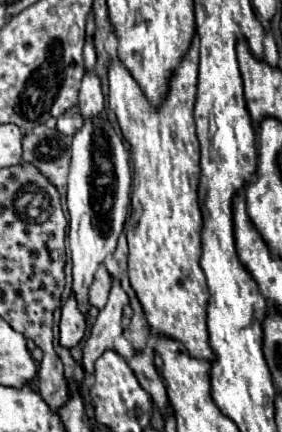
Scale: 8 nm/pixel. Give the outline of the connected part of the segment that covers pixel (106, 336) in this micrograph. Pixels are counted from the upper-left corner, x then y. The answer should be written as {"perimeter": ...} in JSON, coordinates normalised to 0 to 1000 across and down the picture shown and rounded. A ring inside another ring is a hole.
{"perimeter":[[[401,650],[394,664],[394,683],[379,706],[351,720],[309,785],[294,799],[294,854],[309,868],[330,868],[330,845],[337,836],[379,813],[401,808],[401,785],[429,775],[429,734],[436,734],[436,711],[443,711],[450,683],[429,669],[429,660],[415,650]]]}

